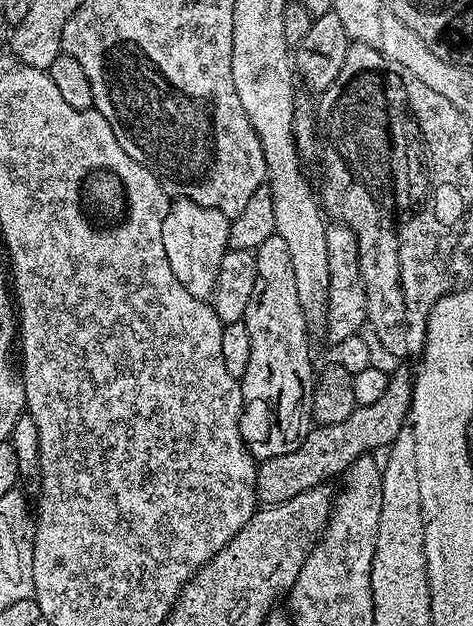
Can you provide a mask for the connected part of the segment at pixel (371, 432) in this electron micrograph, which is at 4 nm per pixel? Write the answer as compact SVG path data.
M399 366L388 377L388 389L378 402L370 402L370 406L357 406L350 418L342 418L342 422L322 424L313 427L312 431L302 438L302 446L298 450L290 450L290 454L278 454L278 458L259 461L256 469L256 495L261 505L277 504L294 498L294 494L302 494L306 490L316 488L332 479L343 477L348 467L359 458L375 453L375 448L387 449L398 438L398 430L406 422L406 414L412 401L412 382L414 372L411 367Z

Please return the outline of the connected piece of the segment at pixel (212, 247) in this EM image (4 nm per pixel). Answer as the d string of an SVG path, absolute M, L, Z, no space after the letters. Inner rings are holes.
M173 199L168 205L167 217L162 222L162 244L166 251L174 278L194 294L194 298L208 300L218 282L218 266L228 250L231 219L214 207L200 206L196 202Z

